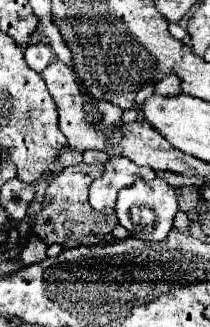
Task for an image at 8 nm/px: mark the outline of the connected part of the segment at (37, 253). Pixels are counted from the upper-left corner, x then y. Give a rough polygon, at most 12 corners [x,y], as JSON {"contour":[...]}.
{"contour":[[31,235],[19,257],[25,265],[47,257],[47,245]]}

